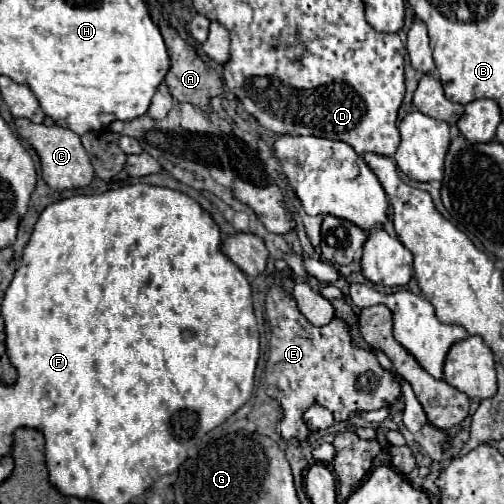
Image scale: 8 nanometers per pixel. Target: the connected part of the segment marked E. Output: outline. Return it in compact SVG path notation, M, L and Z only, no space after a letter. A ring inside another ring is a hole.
M281 286L269 290L265 306L271 328L271 352L265 366L265 392L283 408L283 420L277 424L277 432L285 440L305 440L309 436L309 428L303 422L303 412L313 404L331 410L335 422L343 422L355 416L357 410L391 408L397 402L401 396L399 380L393 372L381 368L377 358L367 348L355 346L349 326L341 318L333 318L323 328L313 326Z

